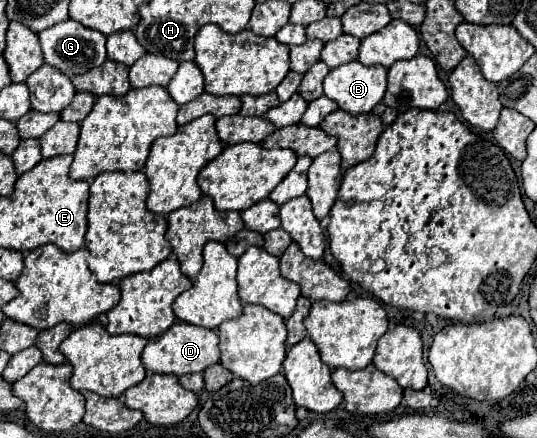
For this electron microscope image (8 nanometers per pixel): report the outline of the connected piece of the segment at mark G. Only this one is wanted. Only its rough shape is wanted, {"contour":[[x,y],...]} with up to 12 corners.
{"contour":[[65,20],[39,32],[45,64],[69,78],[107,60],[105,36]]}

